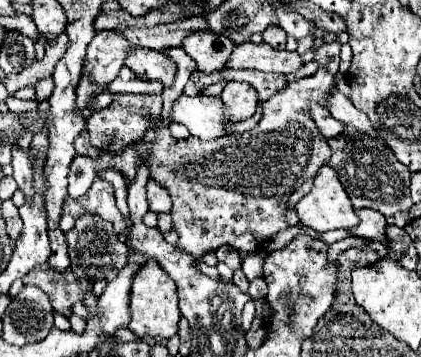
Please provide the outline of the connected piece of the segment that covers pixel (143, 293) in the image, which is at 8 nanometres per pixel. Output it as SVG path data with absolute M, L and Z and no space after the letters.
M149 259L145 267L139 269L131 287L131 325L129 329L137 335L151 335L169 339L177 333L177 323L181 319L177 305L177 285L171 277L157 265L155 259Z

